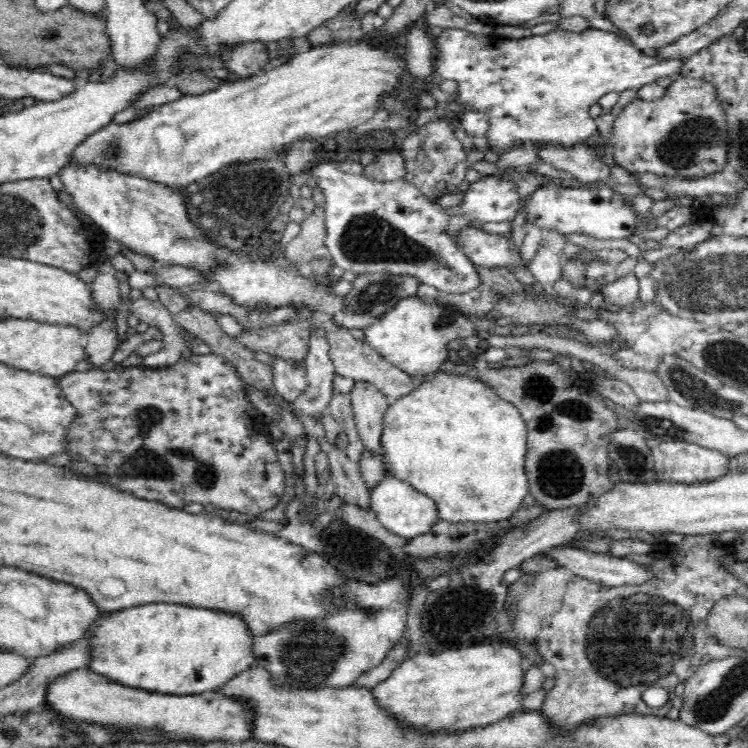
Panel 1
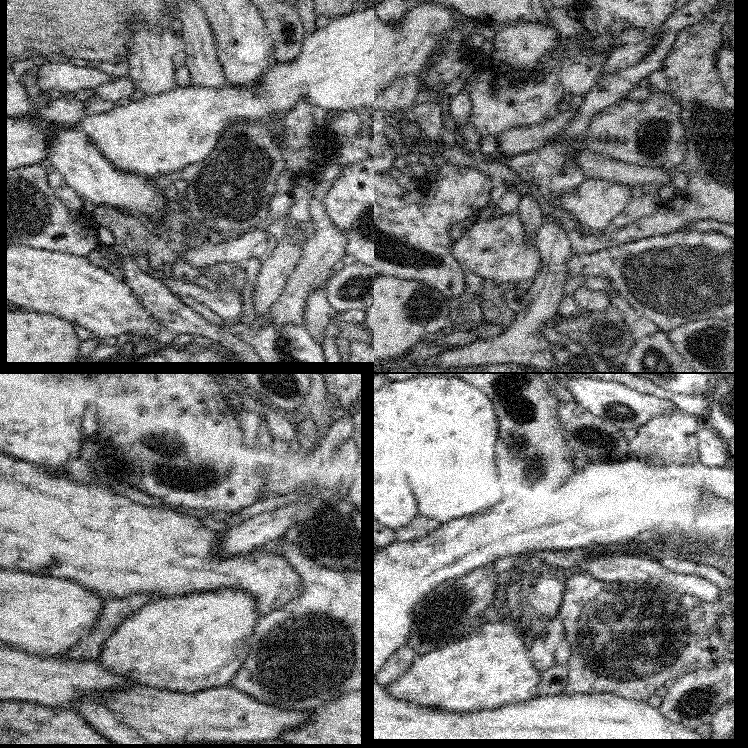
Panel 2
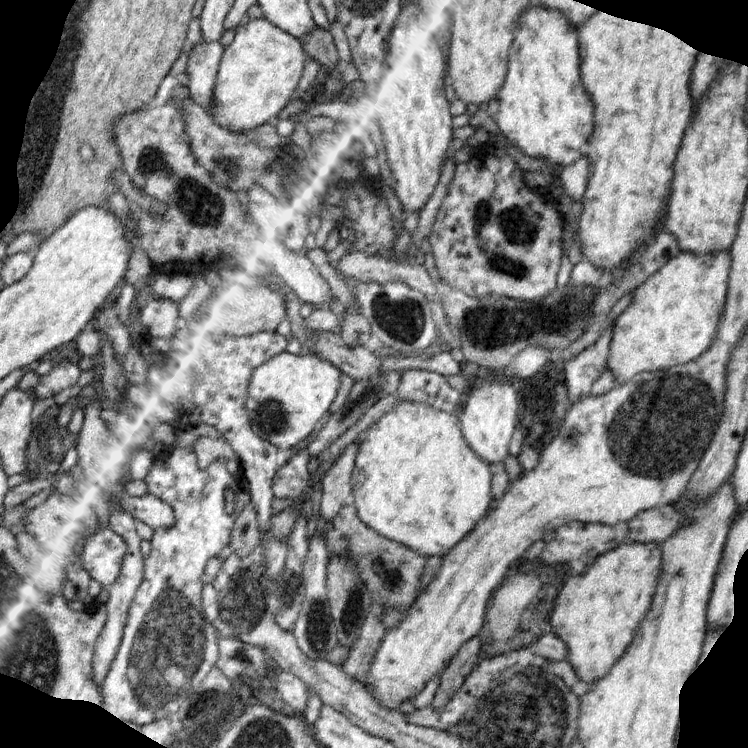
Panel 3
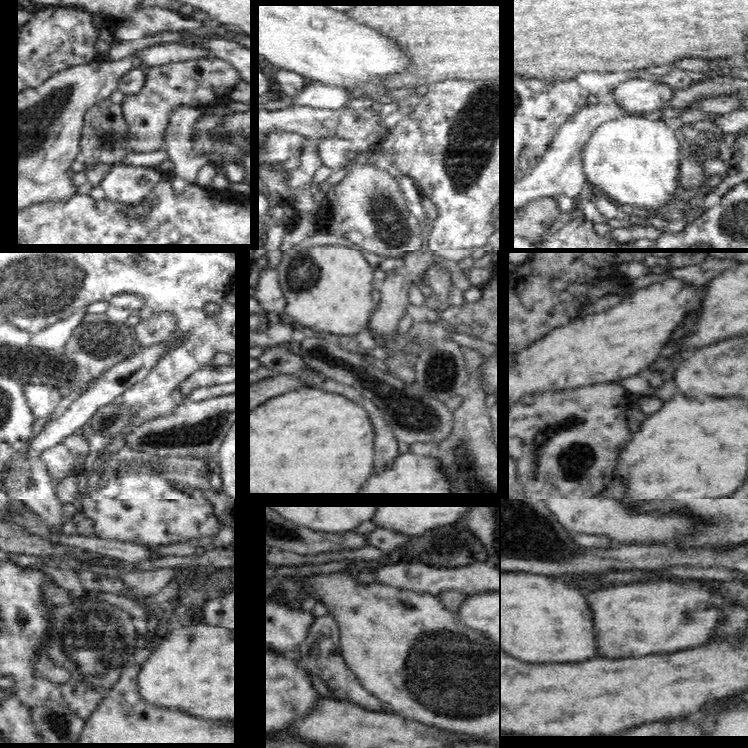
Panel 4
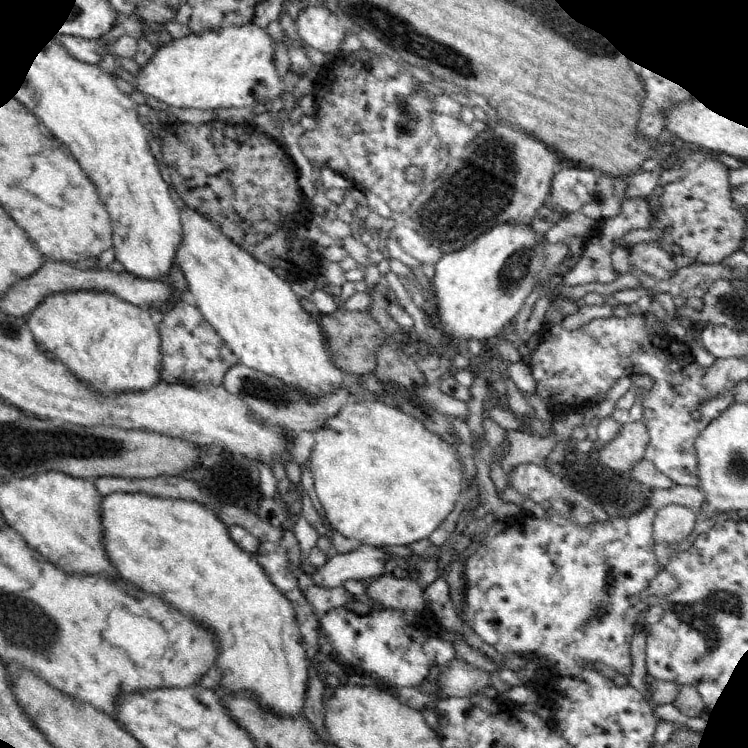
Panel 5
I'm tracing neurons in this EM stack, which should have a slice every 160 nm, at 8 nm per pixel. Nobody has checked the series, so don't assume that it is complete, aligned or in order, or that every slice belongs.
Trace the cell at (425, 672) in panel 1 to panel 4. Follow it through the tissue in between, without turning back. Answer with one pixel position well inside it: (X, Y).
(208, 670)

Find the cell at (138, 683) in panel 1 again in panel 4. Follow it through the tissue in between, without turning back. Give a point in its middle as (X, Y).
(533, 618)

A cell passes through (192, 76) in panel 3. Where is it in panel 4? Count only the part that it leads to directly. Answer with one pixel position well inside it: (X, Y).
(558, 173)

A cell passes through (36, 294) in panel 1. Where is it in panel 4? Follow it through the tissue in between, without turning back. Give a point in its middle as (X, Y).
(607, 347)

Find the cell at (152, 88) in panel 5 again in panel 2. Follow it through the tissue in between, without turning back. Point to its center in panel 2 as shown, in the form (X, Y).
(354, 63)

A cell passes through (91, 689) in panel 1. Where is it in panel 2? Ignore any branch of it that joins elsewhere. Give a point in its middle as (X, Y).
(141, 718)

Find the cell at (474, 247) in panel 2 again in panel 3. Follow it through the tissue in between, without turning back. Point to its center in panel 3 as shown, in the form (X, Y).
(167, 646)

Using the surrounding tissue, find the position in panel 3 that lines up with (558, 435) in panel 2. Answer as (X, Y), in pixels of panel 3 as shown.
(361, 599)

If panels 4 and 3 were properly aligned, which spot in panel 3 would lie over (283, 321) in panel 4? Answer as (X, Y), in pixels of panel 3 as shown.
(293, 445)

